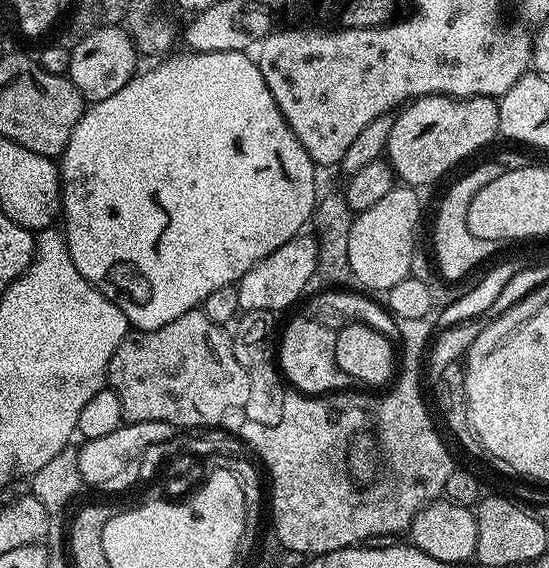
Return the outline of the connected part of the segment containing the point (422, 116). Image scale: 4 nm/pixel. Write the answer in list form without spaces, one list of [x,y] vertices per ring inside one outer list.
[[[444,94],[419,96],[404,105],[396,113],[385,146],[387,163],[394,177],[405,186],[429,184],[484,144],[498,139],[501,127],[497,106],[498,101],[491,96],[454,98]]]

